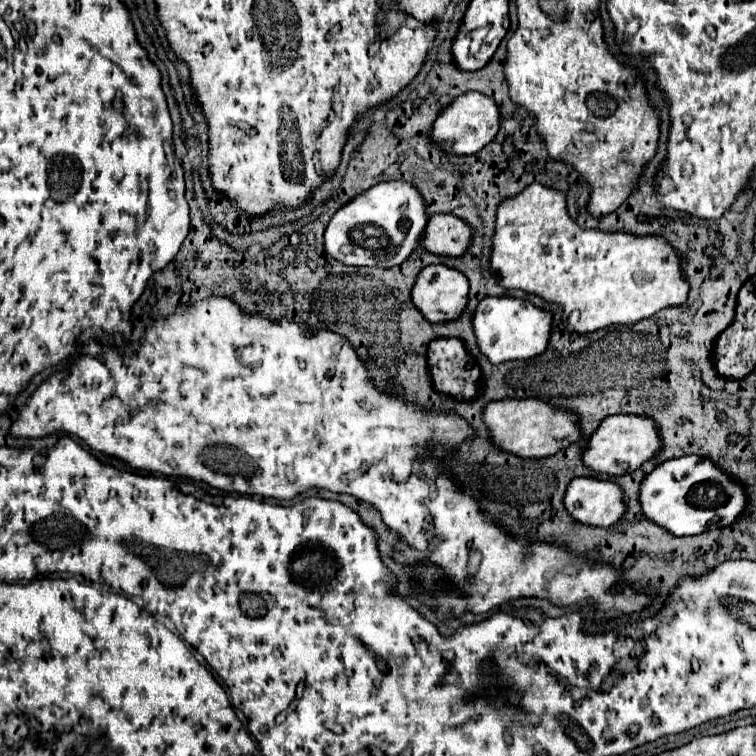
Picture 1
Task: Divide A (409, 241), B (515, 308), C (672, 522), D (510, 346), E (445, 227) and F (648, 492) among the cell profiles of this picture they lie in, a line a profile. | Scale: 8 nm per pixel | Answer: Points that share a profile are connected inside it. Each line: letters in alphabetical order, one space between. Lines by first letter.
A
B D
C F
E

